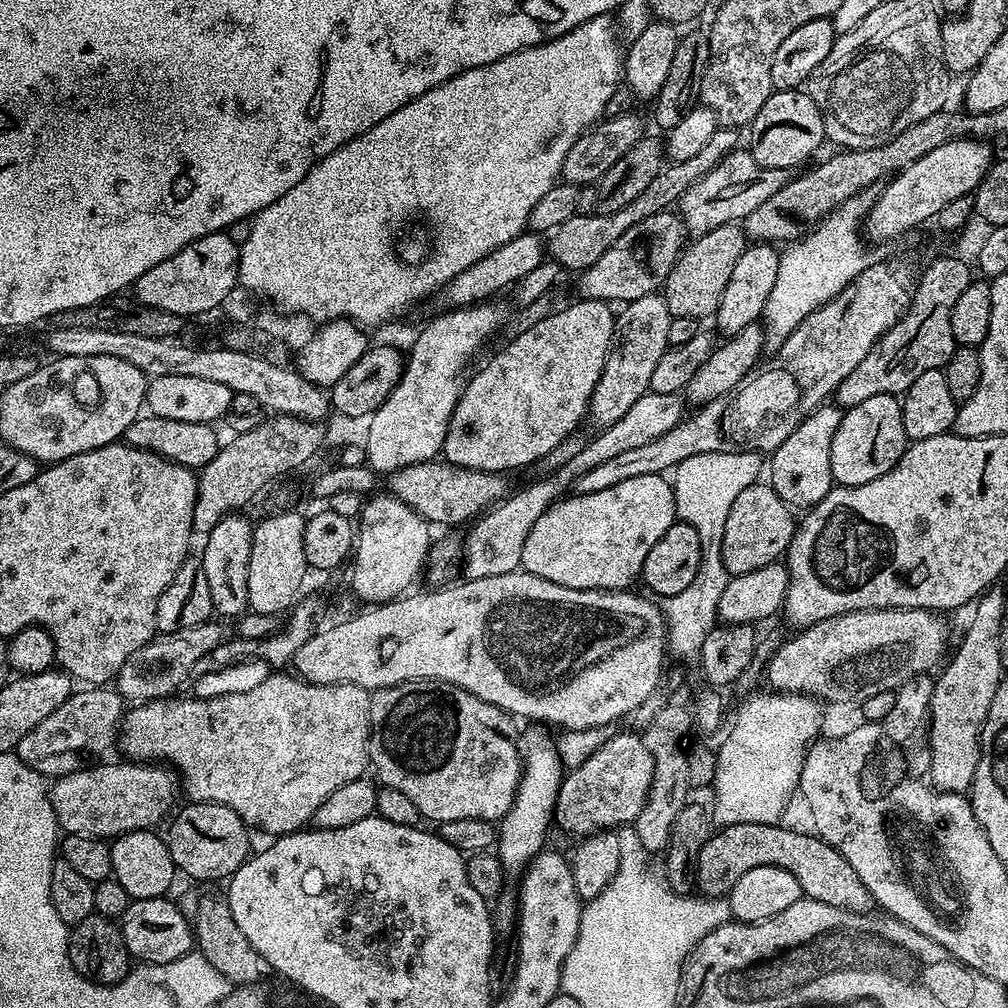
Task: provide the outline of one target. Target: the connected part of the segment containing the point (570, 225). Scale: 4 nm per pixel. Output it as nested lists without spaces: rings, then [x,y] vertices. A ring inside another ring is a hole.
[[[732,126],[717,127],[710,142],[706,142],[706,146],[702,146],[702,150],[698,150],[698,154],[694,154],[694,158],[672,162],[661,168],[659,174],[654,178],[654,182],[650,182],[650,186],[646,186],[646,190],[642,190],[642,194],[638,194],[638,198],[634,198],[634,202],[622,206],[622,210],[600,212],[590,216],[577,214],[571,216],[566,222],[562,222],[562,226],[558,226],[555,232],[551,233],[546,244],[551,259],[558,261],[561,269],[564,270],[568,270],[568,268],[583,270],[594,262],[598,262],[598,258],[602,258],[602,254],[606,254],[606,250],[610,250],[610,246],[614,246],[614,242],[618,242],[618,238],[622,238],[622,234],[626,234],[626,230],[630,230],[630,226],[642,222],[642,218],[650,218],[650,214],[658,214],[671,209],[690,185],[697,184],[706,173],[714,170],[714,166],[718,166],[722,157],[737,147],[736,132],[737,129]]]

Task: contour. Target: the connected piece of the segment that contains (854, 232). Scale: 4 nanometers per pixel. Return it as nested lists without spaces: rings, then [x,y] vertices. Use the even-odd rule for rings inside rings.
[[[871,191],[859,192],[842,207],[834,209],[807,236],[789,243],[780,252],[778,279],[774,281],[774,290],[770,290],[762,317],[769,345],[780,345],[804,319],[814,314],[814,310],[834,299],[850,281],[868,268],[870,257],[864,249],[862,225],[872,208],[873,199]]]

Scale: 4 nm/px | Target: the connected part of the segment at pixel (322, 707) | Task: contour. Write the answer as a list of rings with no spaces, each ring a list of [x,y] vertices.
[[[276,670],[264,682],[259,683],[254,690],[226,694],[222,697],[211,697],[209,700],[201,700],[193,694],[179,696],[140,702],[125,711],[122,721],[122,742],[124,738],[125,752],[123,755],[133,761],[163,762],[165,765],[171,766],[178,773],[179,779],[182,781],[183,795],[188,795],[189,801],[230,806],[230,810],[238,813],[244,823],[253,829],[261,828],[264,832],[272,832],[271,834],[301,831],[315,817],[318,806],[322,806],[322,802],[326,802],[326,798],[330,798],[330,794],[334,794],[334,790],[338,790],[338,786],[346,786],[346,782],[361,779],[365,775],[364,767],[366,769],[369,767],[370,725],[368,715],[372,698],[369,689],[362,688],[358,684],[311,684],[310,681],[301,680],[295,674],[287,676],[284,670]]]

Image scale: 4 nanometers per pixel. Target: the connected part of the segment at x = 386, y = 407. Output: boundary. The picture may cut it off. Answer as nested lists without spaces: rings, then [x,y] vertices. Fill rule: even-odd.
[[[481,302],[466,308],[452,308],[445,316],[440,316],[425,326],[424,333],[412,344],[412,353],[407,353],[406,367],[398,386],[394,386],[386,402],[382,402],[382,406],[378,406],[378,410],[367,421],[367,467],[377,474],[391,474],[397,468],[434,460],[443,453],[446,430],[450,426],[454,406],[464,392],[468,363],[479,354],[484,340],[490,339],[495,332],[497,335],[503,329],[505,317],[505,310],[500,309],[496,302]]]

